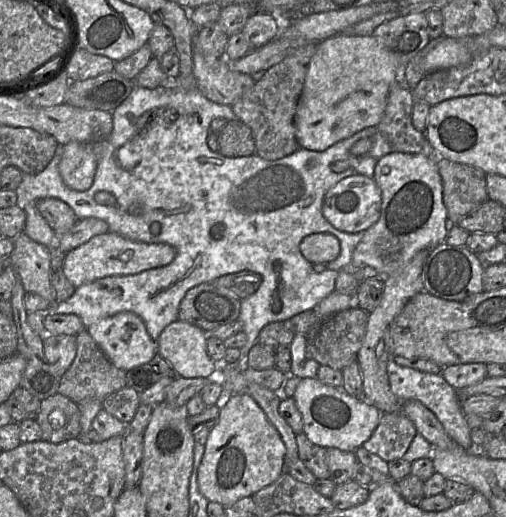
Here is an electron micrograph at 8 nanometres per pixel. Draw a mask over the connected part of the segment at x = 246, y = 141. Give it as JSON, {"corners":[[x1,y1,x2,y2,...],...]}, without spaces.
{"corners":[[238,119,229,120,218,132,218,153,228,158,255,154,255,139,249,126]]}

